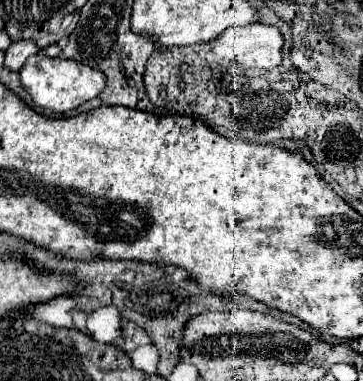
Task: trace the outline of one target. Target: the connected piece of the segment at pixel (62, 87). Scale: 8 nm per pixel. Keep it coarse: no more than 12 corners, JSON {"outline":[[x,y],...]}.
{"outline":[[28,57],[20,71],[34,105],[66,113],[98,97],[100,69]]}

